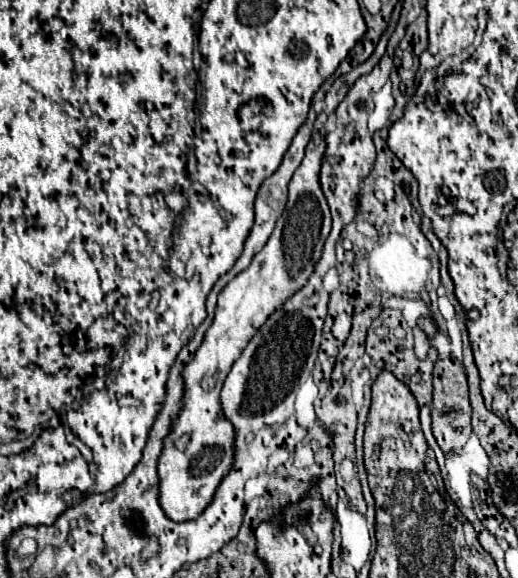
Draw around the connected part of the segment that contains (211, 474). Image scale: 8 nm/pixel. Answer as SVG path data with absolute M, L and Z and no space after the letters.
M317 122L317 128L311 134L309 146L305 148L305 158L303 158L301 166L295 170L295 174L293 174L293 178L289 182L289 200L287 200L287 206L285 206L281 218L277 220L277 226L275 226L271 238L267 240L263 250L253 258L249 268L239 272L221 290L215 320L213 320L211 328L207 330L205 340L203 340L201 348L197 350L195 358L185 366L185 372L183 372L183 378L185 378L183 410L175 418L173 430L167 436L167 440L171 440L173 446L165 446L163 454L161 454L161 460L159 460L159 478L161 478L161 498L159 498L159 502L161 502L163 512L173 522L187 522L187 520L199 518L203 514L205 506L209 506L209 502L213 500L213 494L217 492L217 486L221 484L225 474L229 474L229 470L233 468L235 430L233 430L233 426L229 426L229 420L225 418L225 414L221 414L221 402L219 402L219 392L221 392L221 386L225 382L225 376L229 374L233 362L241 356L243 348L247 346L251 336L257 332L257 328L263 326L265 320L307 282L307 278L311 276L311 272L313 272L313 268L315 268L315 264L317 264L317 260L321 256L325 238L327 238L327 234L331 230L329 206L327 206L327 200L325 200L321 184L319 184L319 170L321 170L325 146L327 146L325 128L321 126L321 122Z

